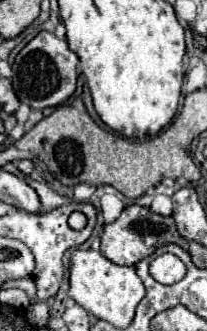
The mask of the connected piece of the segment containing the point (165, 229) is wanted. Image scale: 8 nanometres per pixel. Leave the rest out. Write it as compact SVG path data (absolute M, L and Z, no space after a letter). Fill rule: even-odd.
M127 206L115 222L105 226L105 232L101 236L101 254L115 264L133 266L139 260L153 254L165 242L175 242L175 244L187 248L187 240L179 236L179 232L173 224L173 218L163 218L143 206Z

